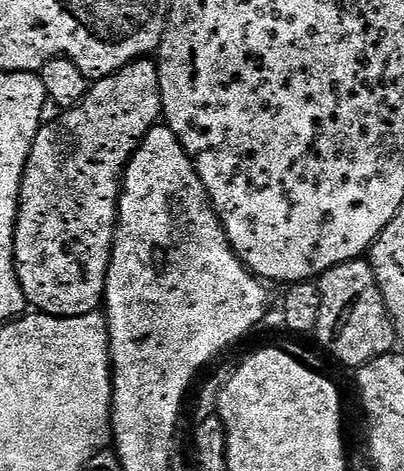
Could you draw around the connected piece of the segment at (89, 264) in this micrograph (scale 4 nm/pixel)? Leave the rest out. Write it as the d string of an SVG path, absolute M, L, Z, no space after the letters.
M141 58L127 64L122 70L110 74L106 78L95 81L78 106L63 109L57 120L49 119L41 127L40 133L34 138L32 149L26 162L26 170L20 187L20 212L16 216L16 273L29 305L35 311L44 312L47 316L85 316L97 311L104 298L104 287L108 277L108 267L112 257L112 235L116 233L116 210L120 207L120 185L124 179L124 168L128 159L136 152L145 134L155 128L162 116L160 107L160 69L157 61L152 58Z

